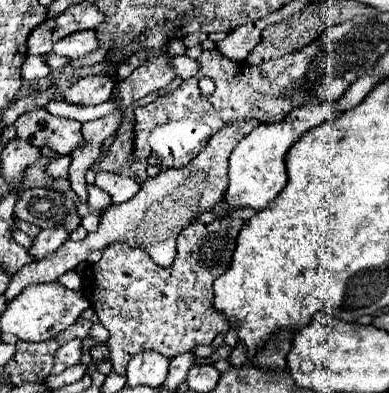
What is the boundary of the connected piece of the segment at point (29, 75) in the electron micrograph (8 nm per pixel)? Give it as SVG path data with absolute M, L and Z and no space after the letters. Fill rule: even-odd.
M27 56L25 58L25 64L23 64L23 68L21 68L21 78L25 80L25 82L33 82L33 80L39 80L39 78L45 78L45 76L49 76L51 74L51 70L49 70L49 66L41 60L43 56Z

